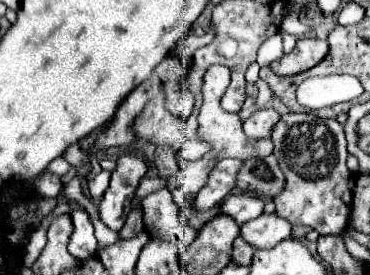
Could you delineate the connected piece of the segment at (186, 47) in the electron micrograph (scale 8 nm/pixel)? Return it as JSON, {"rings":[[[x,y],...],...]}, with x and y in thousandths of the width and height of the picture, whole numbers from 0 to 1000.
{"rings":[[[573,84],[565,91],[565,105],[543,138],[508,138],[497,135],[473,167],[473,193],[486,207],[519,207],[524,189],[546,167],[568,160],[584,135],[584,113],[576,102]]]}

